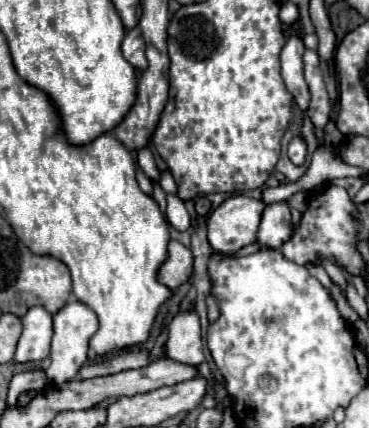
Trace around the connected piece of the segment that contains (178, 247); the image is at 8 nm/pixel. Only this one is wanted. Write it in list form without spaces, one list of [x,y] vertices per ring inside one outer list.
[[[177,240],[169,242],[169,256],[159,268],[159,282],[169,288],[179,288],[193,274],[193,256],[187,246]]]

